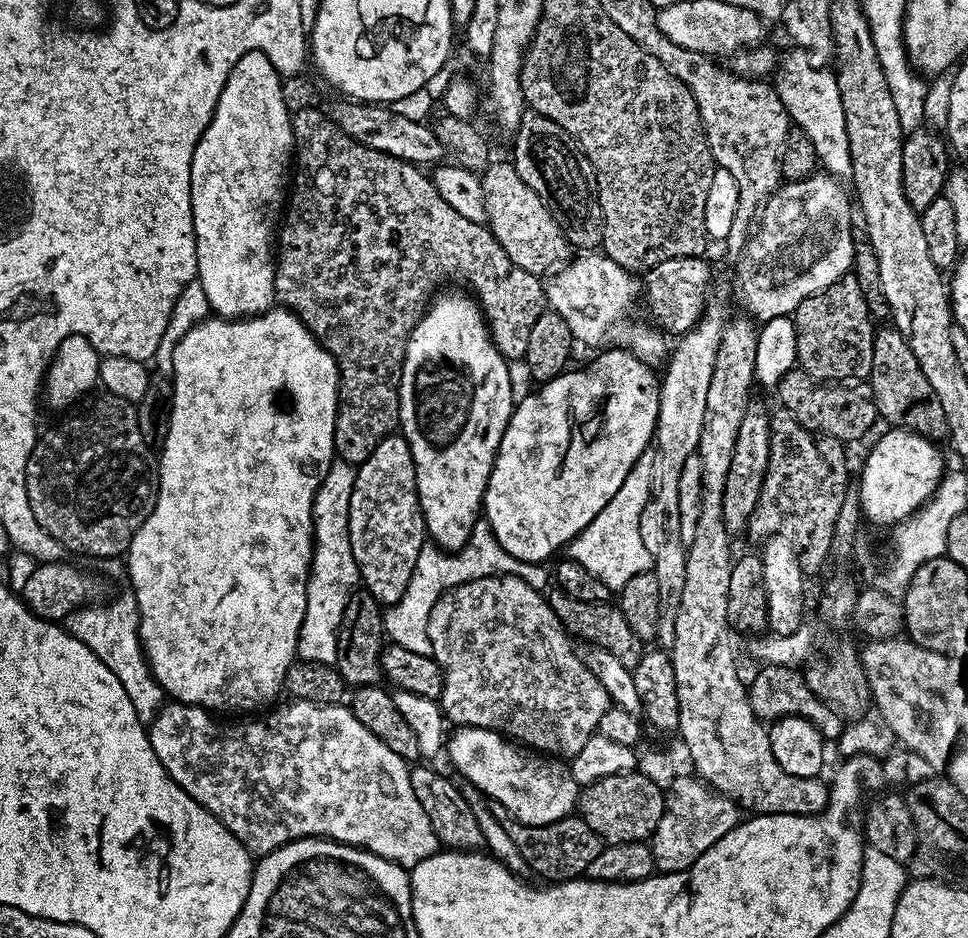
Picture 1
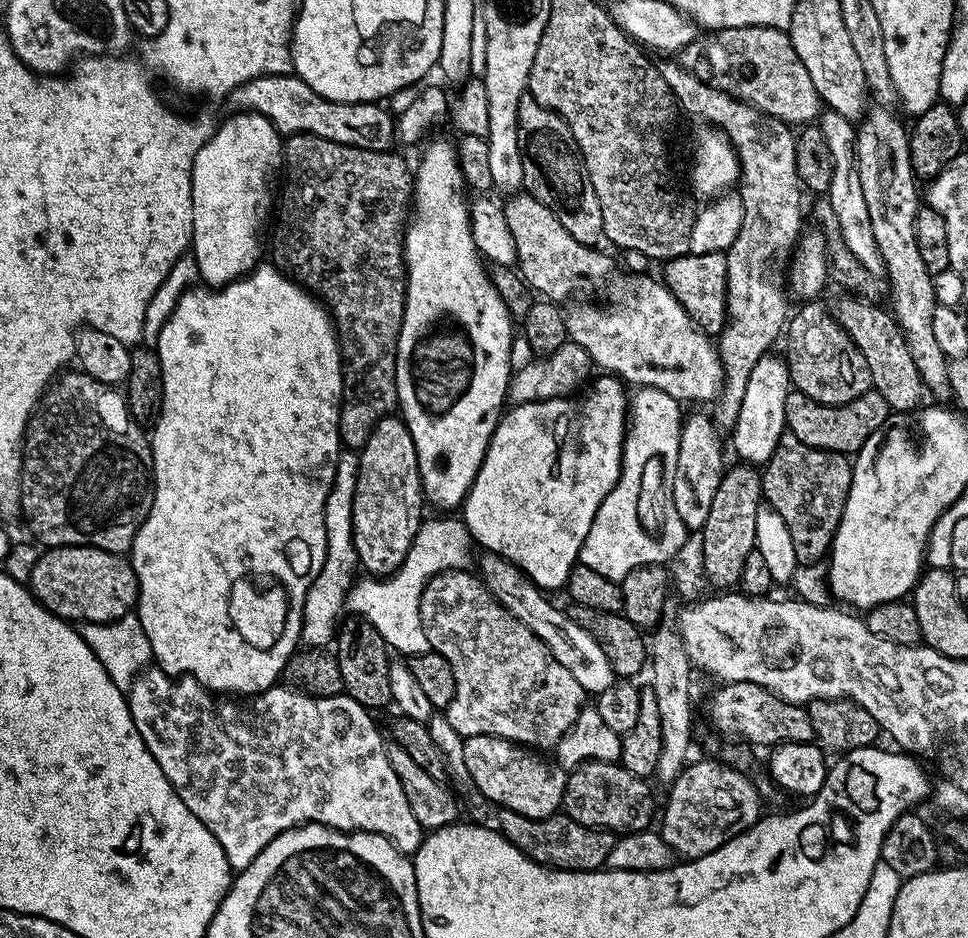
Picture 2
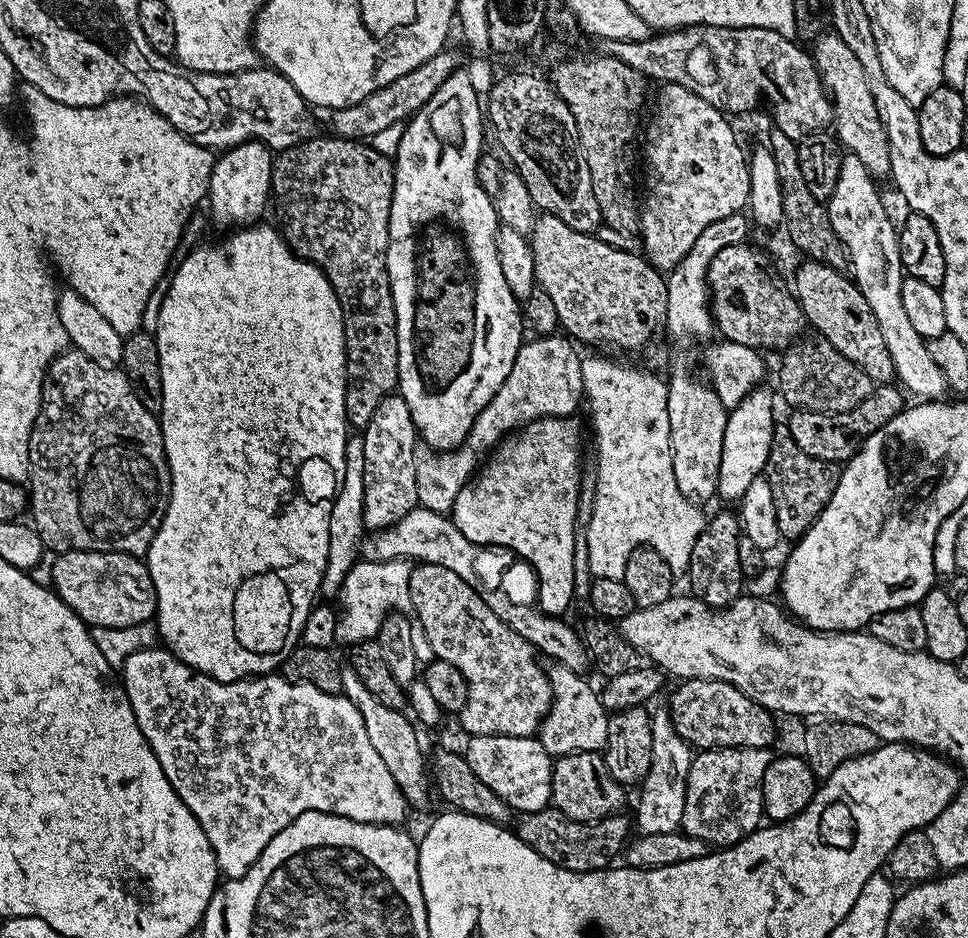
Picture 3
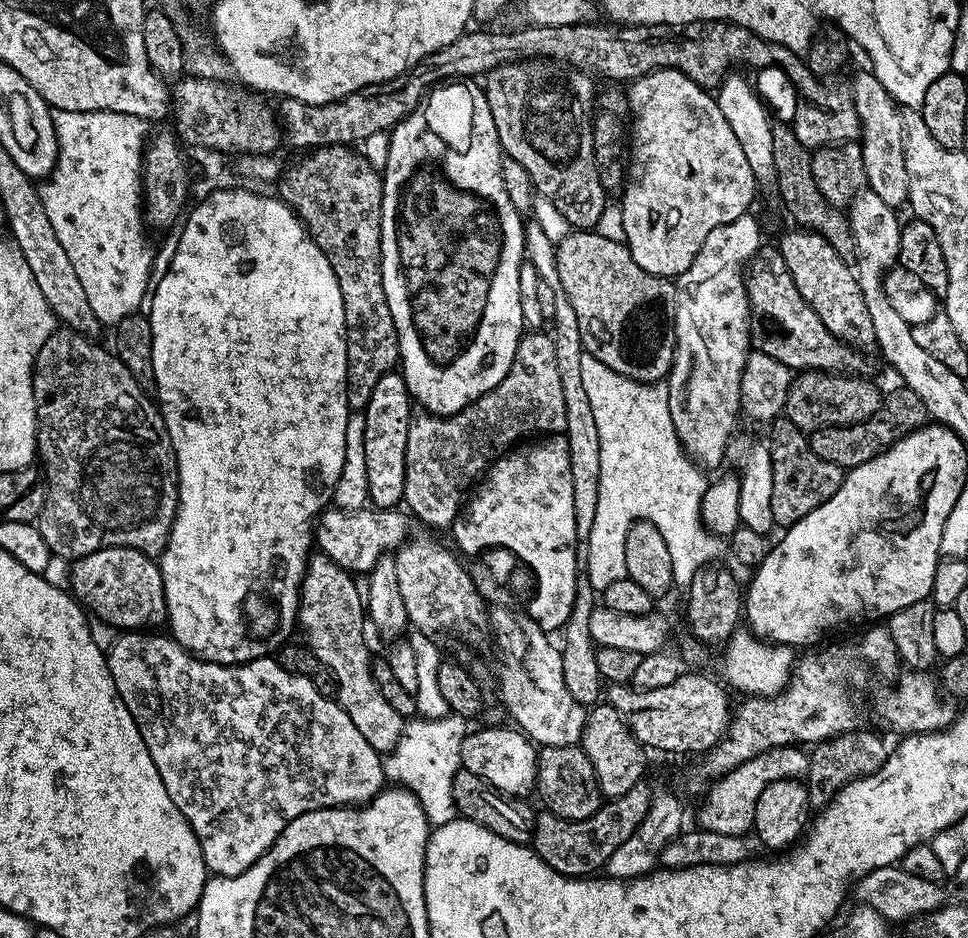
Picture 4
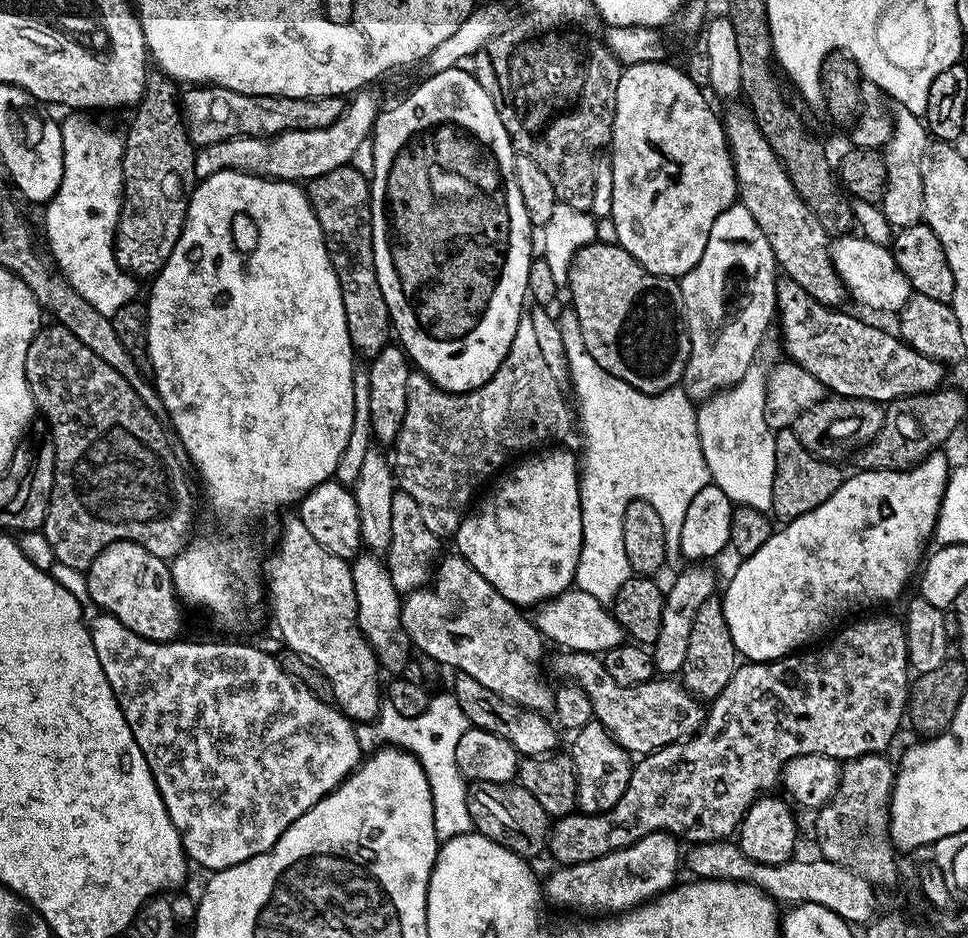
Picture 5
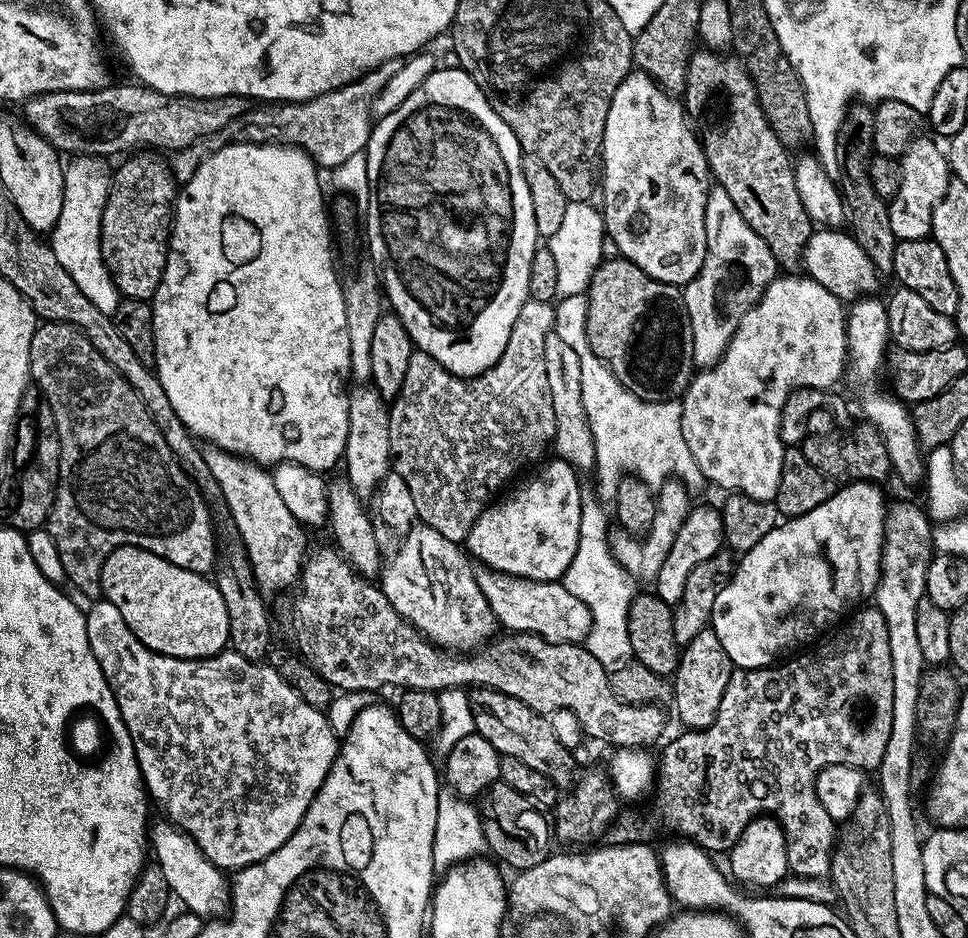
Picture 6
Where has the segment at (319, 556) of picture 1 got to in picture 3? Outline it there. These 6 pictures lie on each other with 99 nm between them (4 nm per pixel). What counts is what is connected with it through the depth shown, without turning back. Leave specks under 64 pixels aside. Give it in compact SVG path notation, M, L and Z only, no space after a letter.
M360 434L348 437L346 446L346 474L342 478L340 488L336 492L336 501L330 510L330 550L324 577L320 583L320 592L323 595L335 597L344 579L353 564L358 559L358 551L362 546L362 537L365 535L364 527L364 438Z

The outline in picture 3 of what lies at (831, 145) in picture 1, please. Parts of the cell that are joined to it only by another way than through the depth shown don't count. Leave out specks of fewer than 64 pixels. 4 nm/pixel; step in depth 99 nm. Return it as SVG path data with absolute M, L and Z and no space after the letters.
M845 155L838 186L834 186L834 194L826 202L830 226L834 226L834 234L838 234L846 246L854 283L862 290L862 298L870 302L874 318L878 318L882 338L894 362L895 377L909 393L912 391L921 401L938 400L945 395L943 392L949 391L948 382L934 358L930 358L928 341L918 334L918 330L914 330L906 314L906 306L902 306L902 282L906 273L900 260L900 237L897 225L892 225L884 209L884 200L876 184L877 181L868 173L866 166L862 166L857 156Z

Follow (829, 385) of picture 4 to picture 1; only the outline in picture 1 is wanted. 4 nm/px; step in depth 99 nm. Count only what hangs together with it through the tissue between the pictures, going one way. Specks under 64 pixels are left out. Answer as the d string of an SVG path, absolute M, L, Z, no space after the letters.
M855 275L843 276L829 288L802 301L795 310L794 323L796 363L803 372L821 382L864 382L871 377L874 321Z

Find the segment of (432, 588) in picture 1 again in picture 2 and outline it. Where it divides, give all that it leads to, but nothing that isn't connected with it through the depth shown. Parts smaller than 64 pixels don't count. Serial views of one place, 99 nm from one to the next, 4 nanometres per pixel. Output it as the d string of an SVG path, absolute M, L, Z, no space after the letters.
M425 519L410 546L410 554L406 554L406 562L402 562L402 566L398 566L396 572L387 578L360 578L353 583L351 590L348 591L347 611L349 613L352 611L354 615L360 616L356 618L359 618L363 623L374 626L374 630L378 630L378 634L382 634L382 638L388 643L389 649L401 657L417 656L429 651L428 639L422 630L422 618L420 617L422 594L428 583L438 574L467 569L469 567L468 563L471 565L474 560L472 548L474 549L474 541L472 535L468 533L468 528L463 519Z

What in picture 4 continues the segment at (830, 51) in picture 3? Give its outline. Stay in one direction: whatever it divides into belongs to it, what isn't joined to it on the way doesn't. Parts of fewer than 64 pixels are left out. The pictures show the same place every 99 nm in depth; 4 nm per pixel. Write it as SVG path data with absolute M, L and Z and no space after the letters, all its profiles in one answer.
M872 70L860 72L850 83L854 110L860 119L859 146L866 166L867 191L878 194L886 206L899 209L908 203L908 179L904 157L904 118L897 102L883 88Z

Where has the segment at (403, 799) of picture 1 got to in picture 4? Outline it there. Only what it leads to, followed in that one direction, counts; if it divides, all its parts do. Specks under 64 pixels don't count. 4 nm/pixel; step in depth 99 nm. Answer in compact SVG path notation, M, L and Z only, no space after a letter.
M128 630L123 634L117 635L115 642L111 648L107 649L108 669L114 678L114 686L118 690L118 694L122 698L122 702L126 706L126 710L130 710L130 714L134 718L134 722L138 726L138 730L142 734L142 738L146 742L146 750L150 750L150 758L154 758L154 766L158 766L158 774L162 778L162 786L166 786L166 794L170 794L170 798L174 801L174 806L178 806L178 810L186 818L188 825L194 830L194 834L198 838L198 846L202 846L202 858L206 862L209 873L218 876L237 876L242 874L248 867L261 856L273 842L282 834L282 830L290 823L294 822L294 818L298 818L307 812L313 812L319 808L343 808L345 806L363 806L380 793L386 784L386 764L382 759L381 753L374 750L374 746L370 746L370 742L366 742L366 738L362 738L362 733L358 731L358 726L354 726L354 722L350 722L350 714L346 714L346 710L342 710L342 706L335 699L322 695L316 689L314 682L310 682L301 676L290 674L283 666L280 665L279 659L272 656L263 656L260 660L251 660L245 664L215 664L209 660L200 660L197 656L188 652L178 641L172 639L171 635L164 636L147 636L144 630Z

